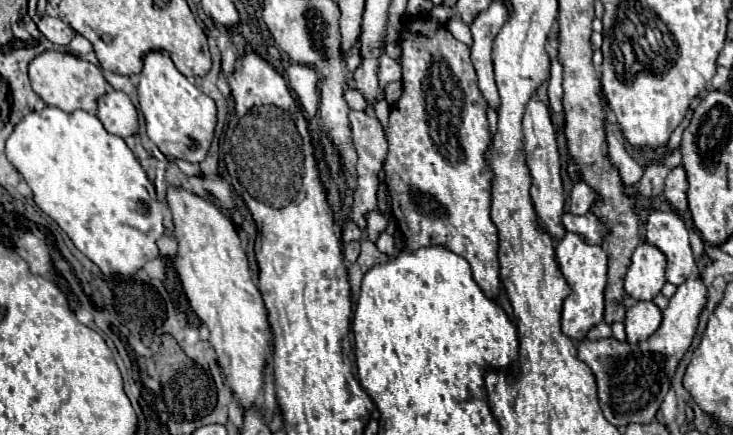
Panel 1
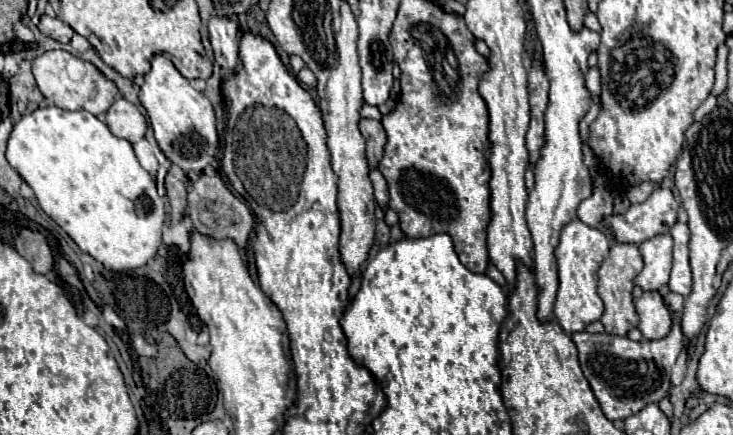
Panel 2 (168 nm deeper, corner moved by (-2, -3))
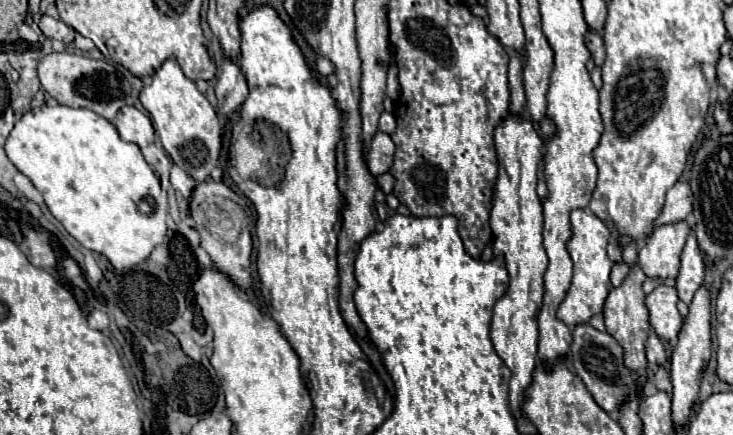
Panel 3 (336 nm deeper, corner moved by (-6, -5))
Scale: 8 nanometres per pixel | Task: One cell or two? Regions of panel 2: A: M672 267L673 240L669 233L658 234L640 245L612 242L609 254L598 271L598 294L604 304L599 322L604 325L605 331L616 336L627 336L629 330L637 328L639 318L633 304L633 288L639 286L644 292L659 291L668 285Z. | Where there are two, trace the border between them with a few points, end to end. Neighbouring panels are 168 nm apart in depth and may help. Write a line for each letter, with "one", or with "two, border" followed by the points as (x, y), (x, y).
A: two, border (639, 245), (639, 254), (643, 265), (632, 280), (635, 285)

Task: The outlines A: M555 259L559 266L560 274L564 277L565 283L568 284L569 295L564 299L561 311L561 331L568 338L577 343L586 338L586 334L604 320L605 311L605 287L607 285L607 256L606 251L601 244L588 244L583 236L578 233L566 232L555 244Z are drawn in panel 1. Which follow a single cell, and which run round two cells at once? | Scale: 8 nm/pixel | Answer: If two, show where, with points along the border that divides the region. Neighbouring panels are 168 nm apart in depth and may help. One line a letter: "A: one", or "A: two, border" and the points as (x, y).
A: one

